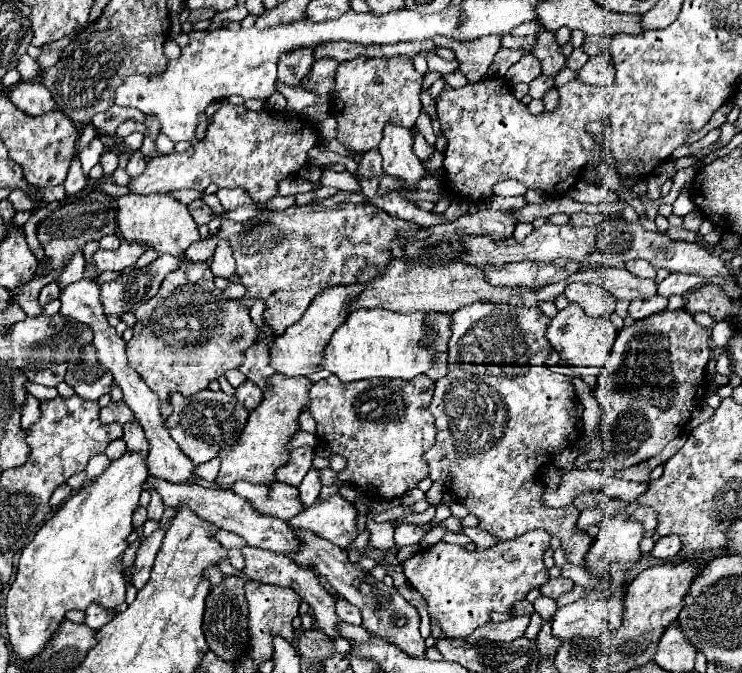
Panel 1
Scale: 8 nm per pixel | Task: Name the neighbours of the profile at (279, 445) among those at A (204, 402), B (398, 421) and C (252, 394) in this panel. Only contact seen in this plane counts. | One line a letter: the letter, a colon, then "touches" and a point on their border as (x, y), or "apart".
A: touches (238, 438)
B: touches (307, 396)
C: touches (259, 403)

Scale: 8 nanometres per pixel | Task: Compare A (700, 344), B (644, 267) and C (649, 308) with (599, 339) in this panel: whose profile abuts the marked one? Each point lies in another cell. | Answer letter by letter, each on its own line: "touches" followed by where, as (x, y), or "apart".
A: touches (608, 354)
B: apart
C: apart

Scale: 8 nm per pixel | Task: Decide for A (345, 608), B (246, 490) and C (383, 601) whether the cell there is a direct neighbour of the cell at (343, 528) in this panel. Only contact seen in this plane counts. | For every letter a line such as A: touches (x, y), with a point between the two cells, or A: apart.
A: apart
B: touches (295, 515)
C: touches (321, 537)

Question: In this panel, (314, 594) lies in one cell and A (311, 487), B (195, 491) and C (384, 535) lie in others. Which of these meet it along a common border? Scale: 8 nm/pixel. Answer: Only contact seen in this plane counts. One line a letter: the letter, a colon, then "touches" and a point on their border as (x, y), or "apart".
A: apart
B: touches (269, 550)
C: apart

